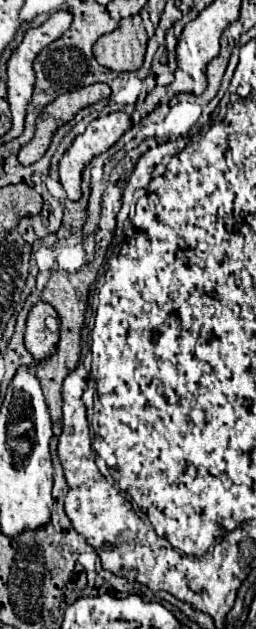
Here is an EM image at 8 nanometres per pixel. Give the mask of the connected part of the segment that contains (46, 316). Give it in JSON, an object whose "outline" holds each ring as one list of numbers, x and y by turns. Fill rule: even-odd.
{"outline":[[39,301,33,305,27,317,25,329,25,347,35,361,45,361,55,353,59,341,59,315,49,303]]}

